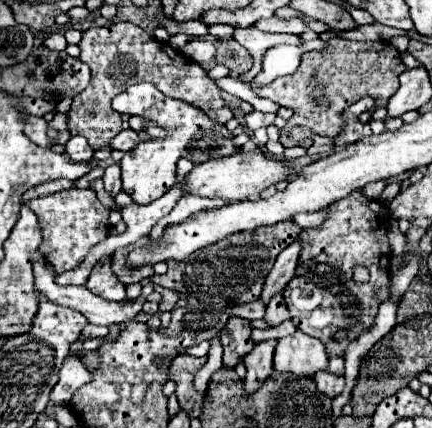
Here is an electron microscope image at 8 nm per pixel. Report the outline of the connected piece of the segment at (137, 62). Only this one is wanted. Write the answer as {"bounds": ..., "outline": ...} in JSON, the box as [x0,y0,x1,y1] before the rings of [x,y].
{"bounds":[69,21,233,149],"outline":[[[121,21],[109,27],[87,29],[83,33],[79,49],[79,59],[91,69],[91,83],[83,93],[75,95],[73,99],[69,111],[69,131],[71,135],[83,135],[93,149],[107,147],[113,135],[121,131],[123,121],[121,115],[113,111],[111,101],[117,93],[125,91],[125,87],[139,81],[151,81],[167,97],[183,99],[203,109],[217,123],[227,123],[233,117],[233,111],[225,105],[225,101],[219,95],[219,87],[215,85],[215,81],[207,79],[205,69],[201,65],[183,57],[181,53],[175,53],[167,43],[155,41],[135,23]]]}

